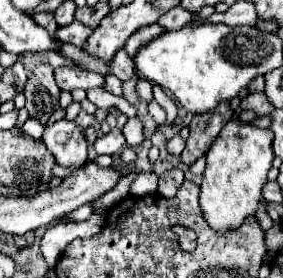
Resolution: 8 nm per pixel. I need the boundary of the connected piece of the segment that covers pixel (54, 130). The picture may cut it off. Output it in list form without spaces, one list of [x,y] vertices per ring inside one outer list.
[[[55,121],[45,127],[41,141],[55,155],[59,165],[75,167],[87,163],[87,137],[85,129],[75,125],[75,121]]]

